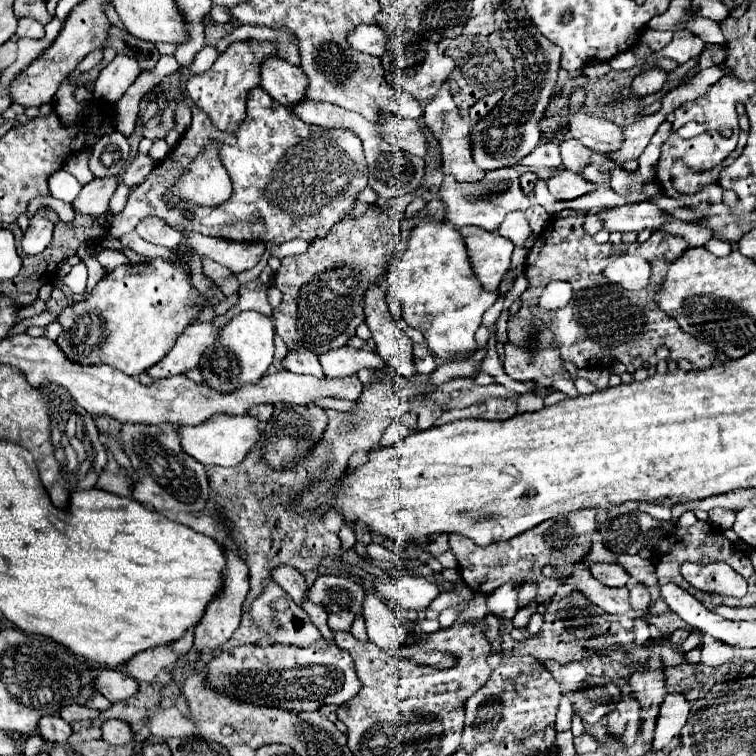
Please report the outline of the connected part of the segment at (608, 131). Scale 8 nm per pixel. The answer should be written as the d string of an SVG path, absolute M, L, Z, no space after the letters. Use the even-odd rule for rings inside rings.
M577 112L569 118L567 132L573 138L581 140L583 146L593 148L601 154L609 154L611 150L617 150L623 140L619 126L603 118L593 118L585 112Z

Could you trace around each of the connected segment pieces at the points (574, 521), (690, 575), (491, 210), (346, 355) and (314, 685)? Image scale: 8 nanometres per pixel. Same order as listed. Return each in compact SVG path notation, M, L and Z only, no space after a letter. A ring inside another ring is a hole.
M585 508L585 510L575 510L573 514L567 514L563 518L551 518L537 528L527 530L525 534L519 534L517 538L505 540L505 542L495 542L491 546L477 546L473 540L461 536L461 534L449 534L449 546L451 552L455 554L459 562L459 574L463 582L475 592L475 594L491 594L501 582L527 582L535 580L537 582L537 602L549 602L557 596L557 588L561 586L559 580L547 580L541 576L541 568L545 564L551 564L559 568L561 576L571 574L571 564L583 560L591 546L591 536L597 530L597 520L595 520L597 510L595 508ZM563 520L565 526L559 524Z
M711 560L711 562L683 562L681 564L683 578L707 592L721 592L731 596L743 596L747 584L741 574L737 574L727 562Z
M499 168L499 170L491 170L485 174L485 178L481 182L455 182L451 176L443 178L441 184L441 198L447 204L447 216L445 220L453 222L453 226L479 226L485 228L489 232L497 230L499 224L503 222L503 218L513 212L513 210L525 210L529 204L529 196L521 190L519 186L519 174L511 168Z
M343 346L331 352L325 352L323 356L319 356L323 372L327 378L343 378L343 376L351 376L357 374L363 368L383 368L383 358L377 356L375 352L367 352L367 350L357 350L351 346Z
M315 642L309 648L295 646L237 646L215 656L207 666L205 686L233 700L257 706L281 708L289 712L319 710L325 704L343 704L361 688L351 656L337 648L335 642Z

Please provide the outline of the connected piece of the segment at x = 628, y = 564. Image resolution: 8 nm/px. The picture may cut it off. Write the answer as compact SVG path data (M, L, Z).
M619 554L617 556L617 562L627 570L627 574L639 582L639 584L645 584L647 588L653 588L657 586L657 576L655 576L655 566L651 560L639 556L639 554Z

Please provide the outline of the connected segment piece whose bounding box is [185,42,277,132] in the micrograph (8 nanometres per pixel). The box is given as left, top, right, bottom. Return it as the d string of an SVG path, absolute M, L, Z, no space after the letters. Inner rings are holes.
M235 42L223 54L219 54L215 64L207 72L189 78L189 82L185 84L187 94L209 116L213 128L217 128L219 132L237 132L241 122L245 120L247 94L261 82L261 58L275 54L275 46L267 42Z

